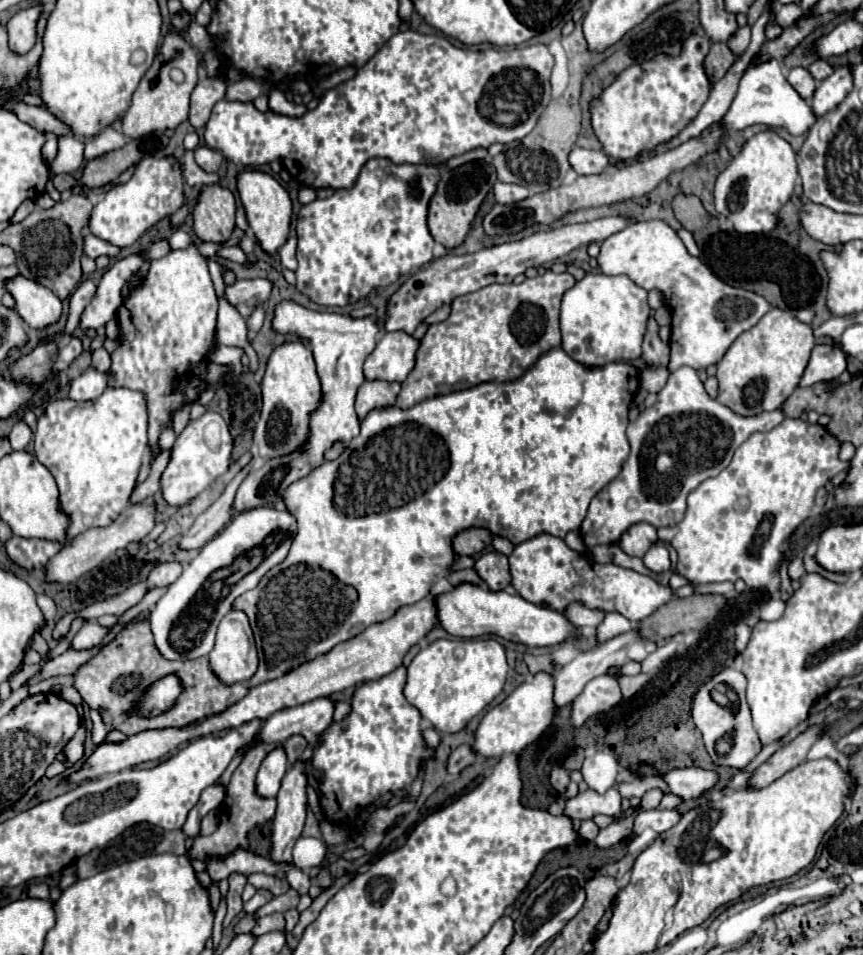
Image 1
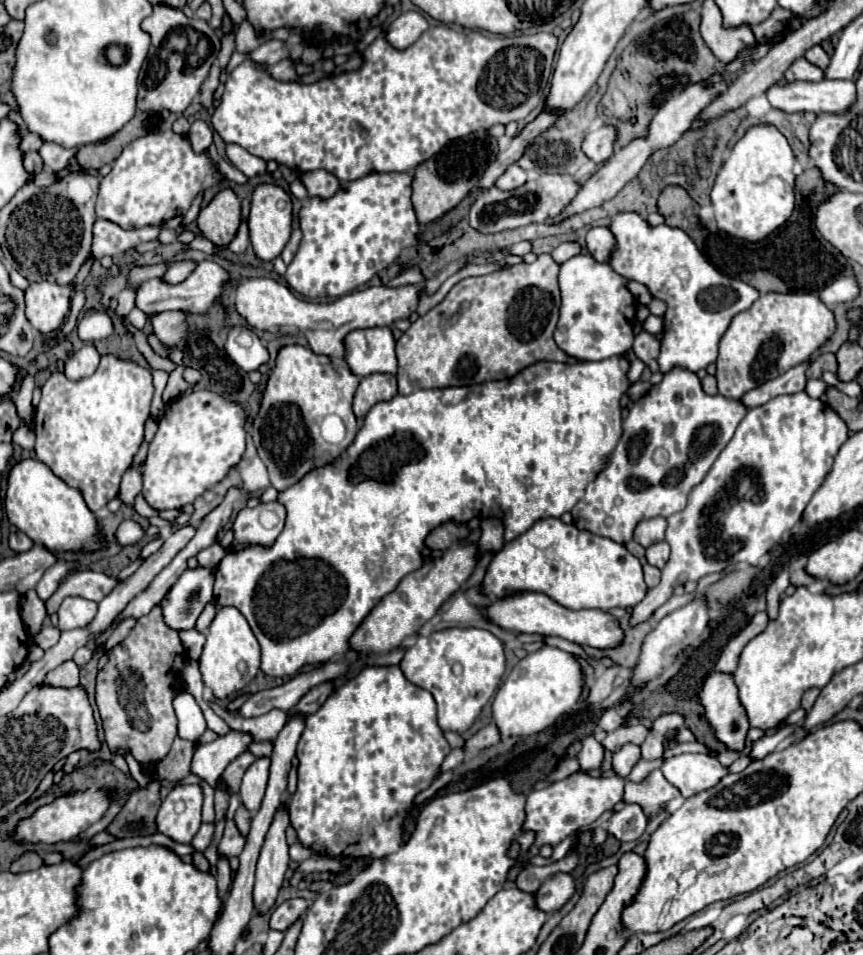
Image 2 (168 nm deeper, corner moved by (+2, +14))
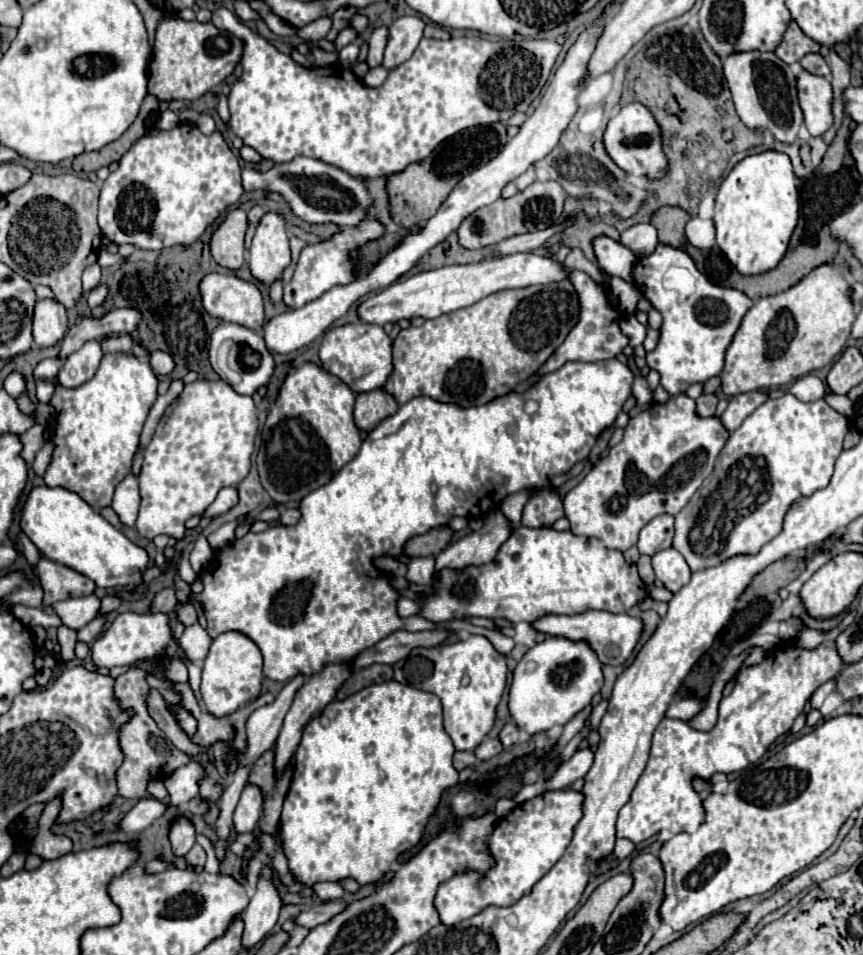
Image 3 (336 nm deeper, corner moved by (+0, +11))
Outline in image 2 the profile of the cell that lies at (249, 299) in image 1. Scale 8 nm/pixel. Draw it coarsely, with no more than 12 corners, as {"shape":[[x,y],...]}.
{"shape":[[215,261],[197,263],[179,285],[151,279],[137,291],[147,315],[205,315],[233,281]]}

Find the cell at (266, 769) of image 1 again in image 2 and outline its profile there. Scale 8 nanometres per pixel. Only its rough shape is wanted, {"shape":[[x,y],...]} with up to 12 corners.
{"shape":[[259,757],[245,773],[241,801],[255,813],[269,781],[269,757]]}

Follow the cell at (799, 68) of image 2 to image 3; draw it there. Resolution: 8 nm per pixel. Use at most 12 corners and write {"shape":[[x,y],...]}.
{"shape":[[803,70],[797,90],[815,138],[833,126],[829,80]]}

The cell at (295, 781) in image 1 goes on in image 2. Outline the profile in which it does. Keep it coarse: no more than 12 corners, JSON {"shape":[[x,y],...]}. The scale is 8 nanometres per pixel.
{"shape":[[281,803],[257,861],[253,901],[265,913],[275,903],[285,871],[291,825]]}

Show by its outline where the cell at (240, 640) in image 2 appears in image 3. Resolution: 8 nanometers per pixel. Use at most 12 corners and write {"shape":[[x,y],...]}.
{"shape":[[225,632],[203,664],[201,698],[215,718],[261,692],[263,658]]}

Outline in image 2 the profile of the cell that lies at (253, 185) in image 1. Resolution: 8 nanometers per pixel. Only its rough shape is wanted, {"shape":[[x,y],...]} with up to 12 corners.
{"shape":[[275,183],[251,195],[251,245],[273,261],[291,235],[291,197]]}

